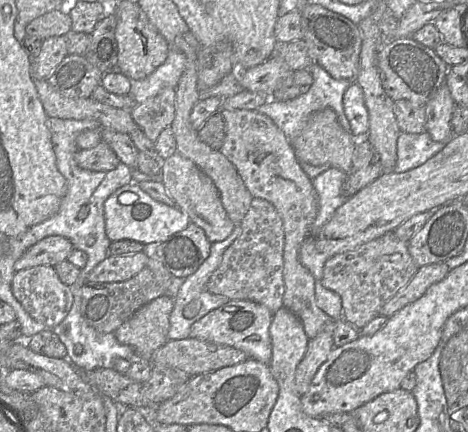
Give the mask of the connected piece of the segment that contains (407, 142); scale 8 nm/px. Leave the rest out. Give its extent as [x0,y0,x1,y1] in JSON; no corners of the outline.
[393,131,447,173]

